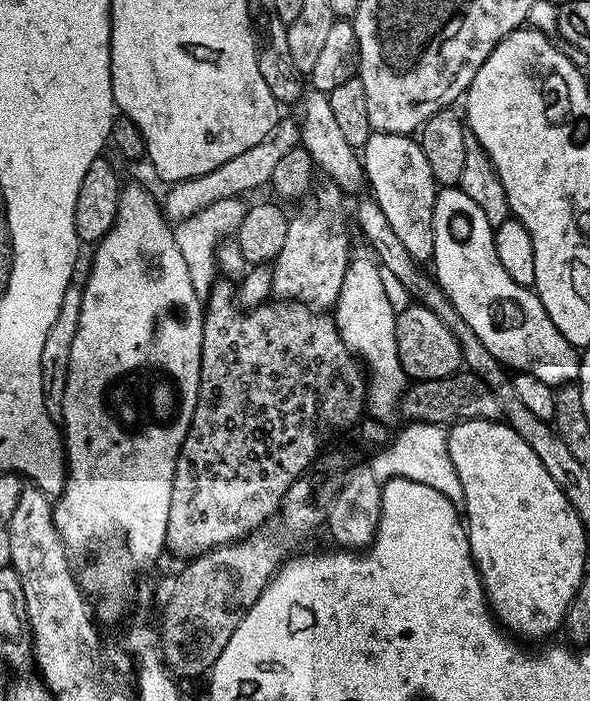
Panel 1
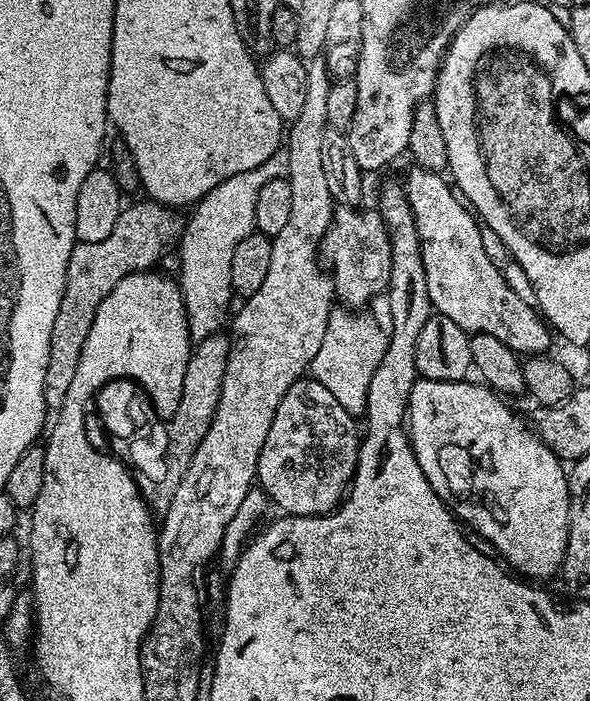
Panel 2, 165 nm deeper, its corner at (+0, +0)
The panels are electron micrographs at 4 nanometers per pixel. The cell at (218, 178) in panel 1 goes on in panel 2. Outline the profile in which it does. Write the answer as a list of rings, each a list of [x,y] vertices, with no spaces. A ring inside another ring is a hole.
[[[144,198],[141,204],[121,207],[114,230],[102,238],[102,242],[76,243],[72,247],[70,262],[66,266],[66,286],[62,294],[62,306],[58,306],[58,318],[54,318],[54,330],[50,333],[50,359],[46,361],[46,382],[44,401],[49,410],[59,410],[66,402],[74,370],[78,368],[78,358],[82,356],[82,346],[90,326],[94,324],[94,314],[98,306],[122,282],[124,276],[132,272],[146,272],[168,247],[175,245],[184,233],[186,223],[183,215],[177,214],[165,204],[158,204],[151,198]]]

